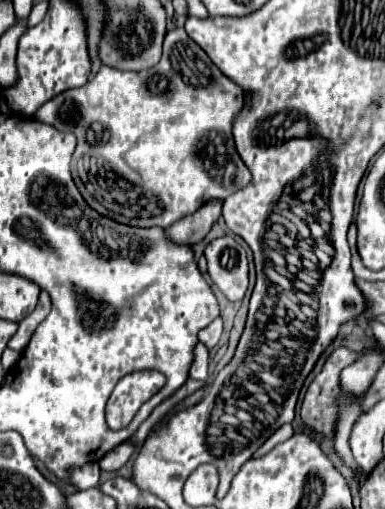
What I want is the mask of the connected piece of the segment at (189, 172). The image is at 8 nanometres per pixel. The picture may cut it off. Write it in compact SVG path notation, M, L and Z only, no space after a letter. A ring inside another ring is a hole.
M174 28L168 30L164 38L164 52L156 66L140 72L122 72L102 66L82 88L66 90L40 106L34 118L52 124L62 132L74 132L78 138L76 158L84 158L84 154L92 154L92 158L108 158L108 164L120 174L120 178L128 178L128 182L136 182L136 186L144 186L144 190L150 190L160 198L162 212L156 218L148 218L148 222L140 222L136 228L168 228L176 220L194 214L208 200L224 202L252 180L252 174L240 160L232 140L232 120L240 112L240 106L240 88L212 64L206 52L184 28Z

